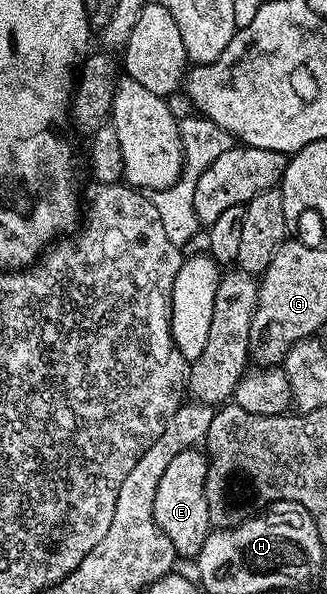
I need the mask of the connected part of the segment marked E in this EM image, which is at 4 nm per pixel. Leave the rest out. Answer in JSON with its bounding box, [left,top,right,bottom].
[154,447,212,558]

